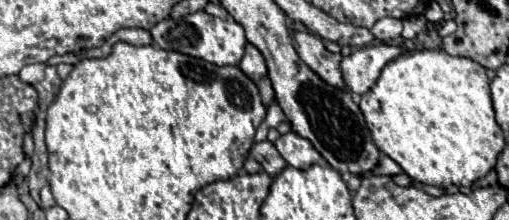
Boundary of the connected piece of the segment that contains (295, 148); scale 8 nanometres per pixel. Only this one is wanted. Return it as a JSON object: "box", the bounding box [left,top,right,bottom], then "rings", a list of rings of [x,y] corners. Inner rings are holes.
{"box":[274,132,330,170],"rings":[[[288,132],[284,136],[280,136],[276,142],[274,142],[276,150],[280,152],[280,156],[294,168],[298,170],[308,170],[312,164],[320,164],[321,166],[330,166],[328,162],[316,150],[314,146],[298,136],[296,132]]]}

